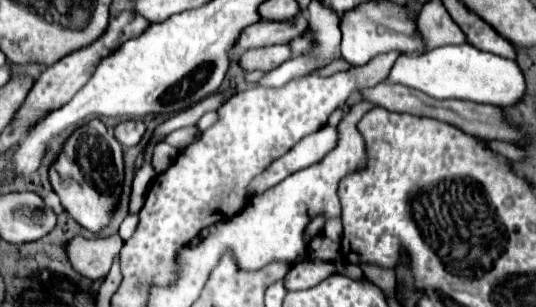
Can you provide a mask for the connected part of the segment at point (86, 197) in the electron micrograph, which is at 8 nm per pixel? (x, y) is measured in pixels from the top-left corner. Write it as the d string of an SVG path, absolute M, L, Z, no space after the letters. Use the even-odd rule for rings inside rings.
M98 118L78 128L66 142L58 160L50 166L50 184L54 192L60 196L62 206L82 228L94 234L110 226L122 196L122 180L124 180L122 146Z

